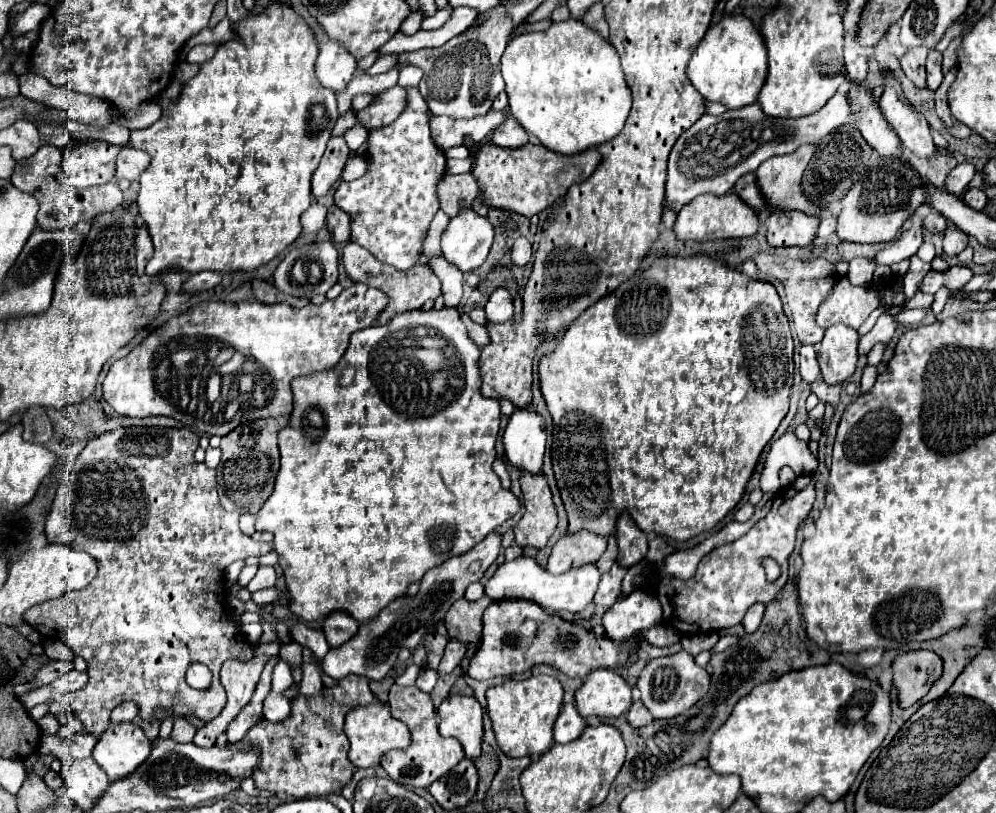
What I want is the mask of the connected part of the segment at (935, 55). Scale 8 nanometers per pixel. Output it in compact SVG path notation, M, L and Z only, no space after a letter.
M929 51L927 57L927 87L931 91L935 91L943 81L943 73L941 73L941 53L939 51Z

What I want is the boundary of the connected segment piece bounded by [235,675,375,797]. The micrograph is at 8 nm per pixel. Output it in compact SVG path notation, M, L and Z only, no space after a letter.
M349 675L341 679L337 687L323 691L313 697L295 697L291 701L289 719L279 723L261 719L249 729L245 739L235 743L235 747L245 747L249 743L263 747L261 769L253 773L253 781L259 789L287 797L323 797L341 791L353 779L353 765L347 757L349 741L343 733L345 715L359 705L365 707L373 703L375 695L369 689L369 679L357 675Z

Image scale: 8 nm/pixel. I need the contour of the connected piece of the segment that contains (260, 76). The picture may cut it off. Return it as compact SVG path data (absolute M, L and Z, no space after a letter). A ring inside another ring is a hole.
M269 3L267 11L261 15L249 15L247 19L233 25L237 31L237 39L219 45L217 55L209 59L209 63L201 65L201 71L189 79L179 95L179 101L165 109L159 121L155 121L151 127L145 129L133 129L131 131L131 145L135 149L141 149L151 155L151 163L141 173L141 199L137 199L139 213L143 221L149 227L155 253L151 261L147 263L145 275L153 277L163 271L183 271L183 273L201 273L201 271L219 271L219 273L251 273L257 267L269 263L275 259L285 247L289 247L299 235L301 235L301 223L299 217L307 207L311 205L311 175L317 169L325 145L331 137L331 129L339 117L337 111L337 99L335 93L321 87L315 77L315 61L317 61L317 41L313 31L307 27L307 23L293 11L289 5L277 5ZM311 121L317 123L317 129L311 127Z

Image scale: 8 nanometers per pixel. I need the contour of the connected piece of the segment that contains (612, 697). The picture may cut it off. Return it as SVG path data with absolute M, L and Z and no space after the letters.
M597 669L589 673L583 687L575 693L579 713L587 717L619 717L633 705L633 685L615 669Z

